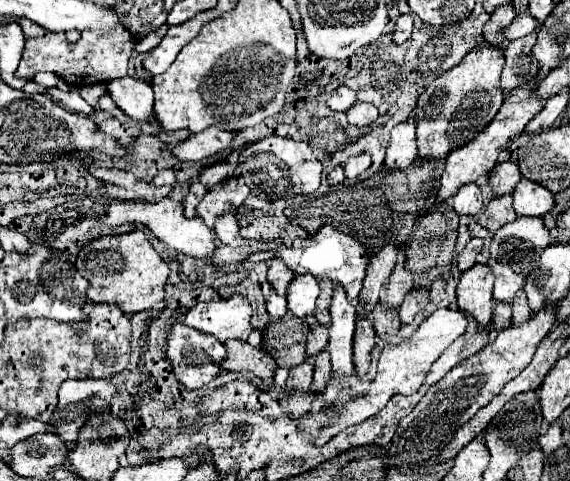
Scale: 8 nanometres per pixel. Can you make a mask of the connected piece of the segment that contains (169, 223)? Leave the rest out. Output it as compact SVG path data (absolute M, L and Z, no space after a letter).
M169 197L161 199L159 203L143 203L143 201L139 201L139 203L113 203L97 217L97 221L107 227L119 227L125 223L139 223L139 225L147 227L159 241L167 243L171 249L181 251L193 259L211 259L217 253L213 229L209 229L199 217L187 219L183 215L181 203L173 201Z

